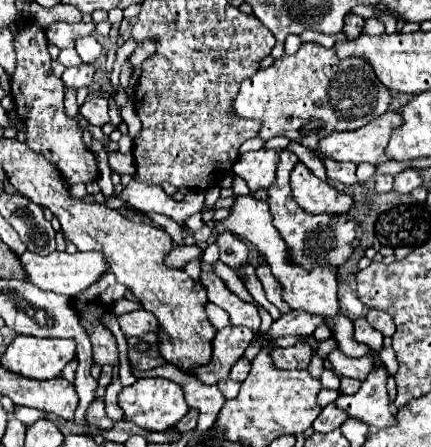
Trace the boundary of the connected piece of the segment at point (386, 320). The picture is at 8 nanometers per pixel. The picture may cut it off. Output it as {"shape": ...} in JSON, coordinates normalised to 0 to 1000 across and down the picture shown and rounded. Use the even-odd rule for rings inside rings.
{"shape":[[[856,691],[852,718],[856,718],[875,740],[884,740],[889,754],[907,754],[907,749],[916,745],[916,723],[912,723],[912,714],[907,714],[898,700],[879,696],[879,691]]]}

